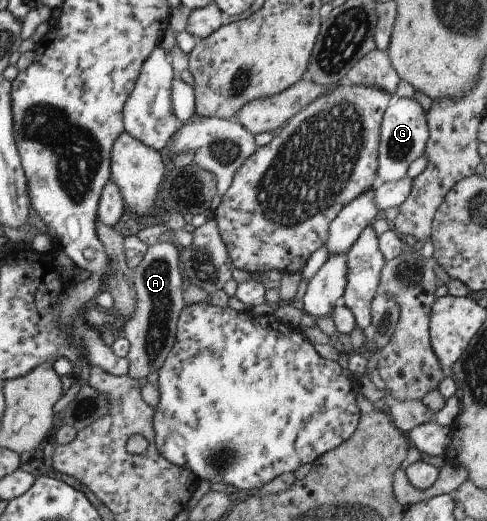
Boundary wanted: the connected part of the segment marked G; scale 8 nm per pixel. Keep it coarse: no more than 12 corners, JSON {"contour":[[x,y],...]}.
{"contour":[[392,98],[381,119],[375,178],[398,180],[422,157],[425,111]]}

